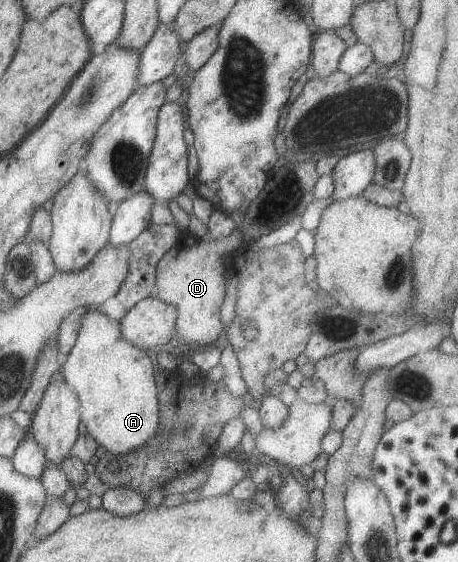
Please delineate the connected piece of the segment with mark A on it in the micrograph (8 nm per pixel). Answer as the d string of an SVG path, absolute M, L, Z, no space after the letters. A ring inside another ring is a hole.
M88 306L88 312L80 320L80 330L74 348L60 367L64 381L76 392L80 402L81 422L100 447L114 456L128 454L146 444L156 432L159 424L159 398L156 373L152 359L146 351L130 344L122 336L121 320L112 320L99 307Z

